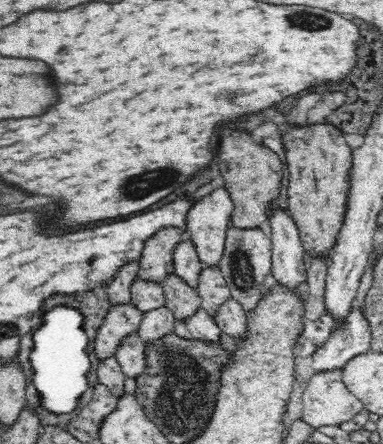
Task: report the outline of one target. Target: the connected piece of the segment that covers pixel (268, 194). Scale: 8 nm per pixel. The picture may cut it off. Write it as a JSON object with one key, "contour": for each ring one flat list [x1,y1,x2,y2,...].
{"contour":[[222,130,220,138,222,142,218,152,218,166,224,176,224,189,234,203,231,226,243,231,253,231,256,228,267,230,270,212,273,212,274,206,277,206,277,201,280,199,284,163,263,143,256,144,244,132]]}

